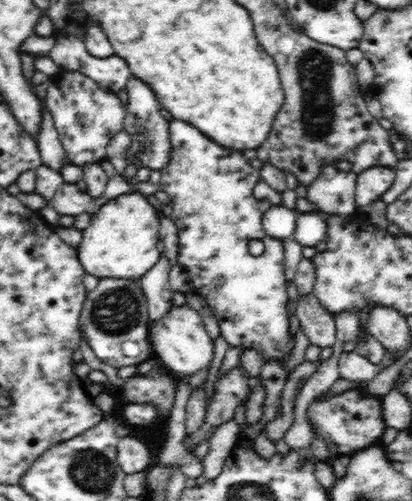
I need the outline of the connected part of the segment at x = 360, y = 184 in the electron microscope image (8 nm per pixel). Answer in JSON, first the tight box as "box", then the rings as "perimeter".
{"box":[355,166,395,210],"perimeter":[[[375,166],[356,175],[355,203],[357,203],[357,208],[361,210],[373,201],[382,199],[382,195],[393,184],[395,168]]]}

